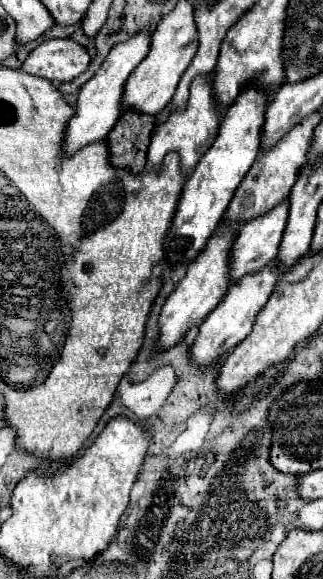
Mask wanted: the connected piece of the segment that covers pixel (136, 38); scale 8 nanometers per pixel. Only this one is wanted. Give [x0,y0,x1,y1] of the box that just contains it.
[64,28,152,154]

